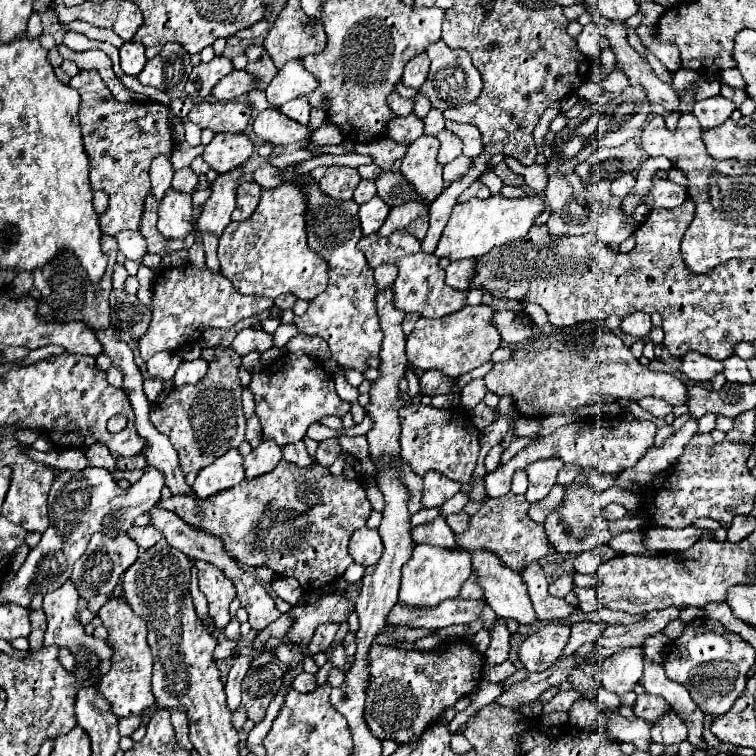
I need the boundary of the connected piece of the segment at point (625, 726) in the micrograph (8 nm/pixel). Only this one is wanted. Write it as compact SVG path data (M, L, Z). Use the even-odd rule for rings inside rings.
M600 706L600 712L608 712L608 716L612 716L612 728L608 728L608 734L612 736L612 740L622 740L622 742L630 742L636 746L636 750L648 752L652 738L650 738L650 730L652 724L646 720L626 720L618 714L618 710L608 710L604 706Z

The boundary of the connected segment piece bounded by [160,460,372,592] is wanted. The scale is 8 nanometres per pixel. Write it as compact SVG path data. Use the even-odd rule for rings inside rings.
M280 460L280 464L264 476L244 478L234 488L228 488L228 492L218 492L216 496L208 498L176 494L168 500L162 500L160 506L180 516L186 524L220 538L226 546L226 552L238 562L252 568L272 568L278 576L292 576L300 582L304 592L328 588L346 572L346 568L354 562L348 554L348 540L354 530L366 524L372 512L360 478L348 480L344 476L330 474L330 470L320 464L300 468L286 460Z

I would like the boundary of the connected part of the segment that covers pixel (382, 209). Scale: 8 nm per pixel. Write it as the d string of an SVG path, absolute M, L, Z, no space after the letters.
M374 196L366 204L362 204L360 206L360 226L362 226L362 234L378 232L378 228L384 224L388 212L390 212L390 206L384 200L380 200L378 196Z

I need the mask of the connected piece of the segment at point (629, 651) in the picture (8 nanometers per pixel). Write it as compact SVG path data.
M626 648L604 660L604 688L616 696L622 696L634 688L642 676L642 648Z

